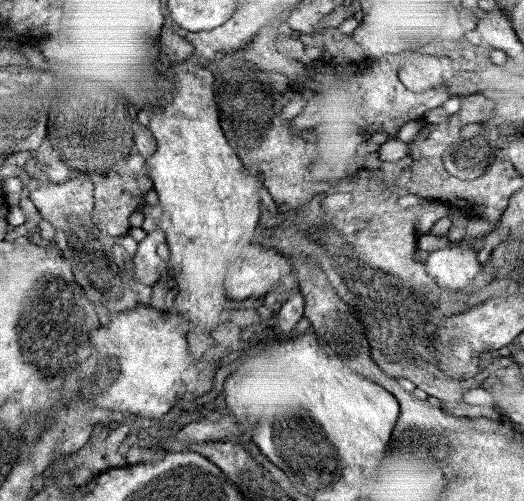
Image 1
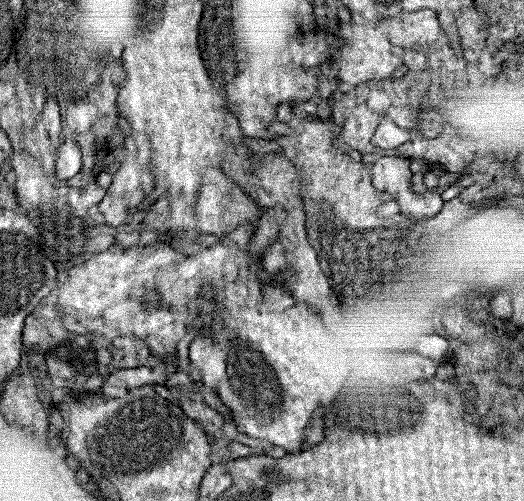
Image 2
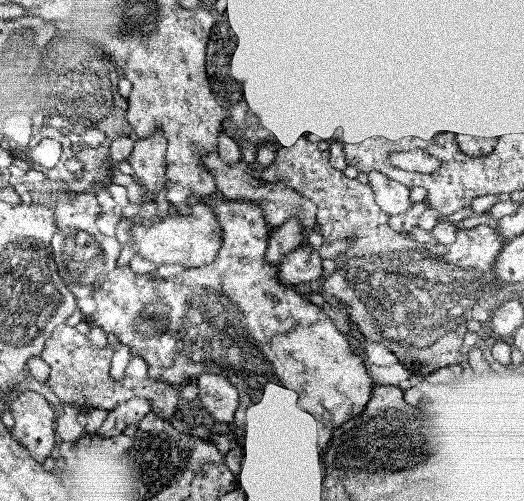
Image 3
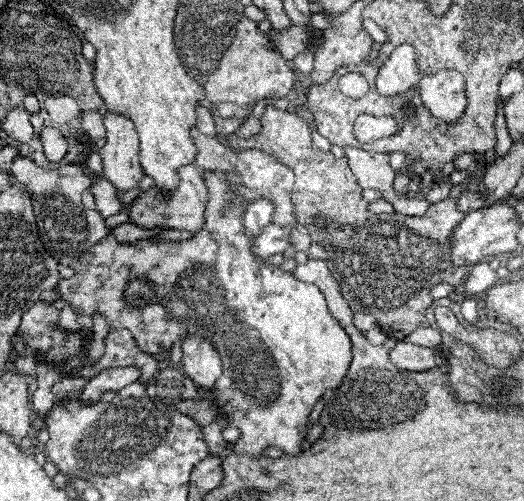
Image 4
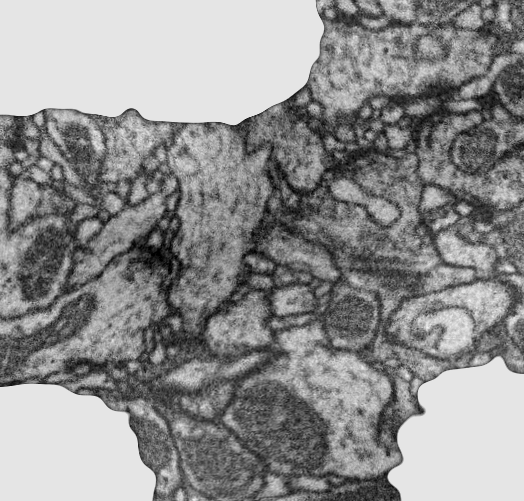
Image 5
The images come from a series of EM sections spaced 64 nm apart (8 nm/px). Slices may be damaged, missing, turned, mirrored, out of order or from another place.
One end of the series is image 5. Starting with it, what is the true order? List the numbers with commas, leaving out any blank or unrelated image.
5, 1, 2, 4, 3

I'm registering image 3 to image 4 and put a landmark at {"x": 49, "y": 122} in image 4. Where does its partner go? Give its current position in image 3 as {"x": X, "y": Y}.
{"x": 77, "y": 152}

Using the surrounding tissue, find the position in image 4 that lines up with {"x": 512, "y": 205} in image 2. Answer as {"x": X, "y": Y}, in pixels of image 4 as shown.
{"x": 496, "y": 209}

